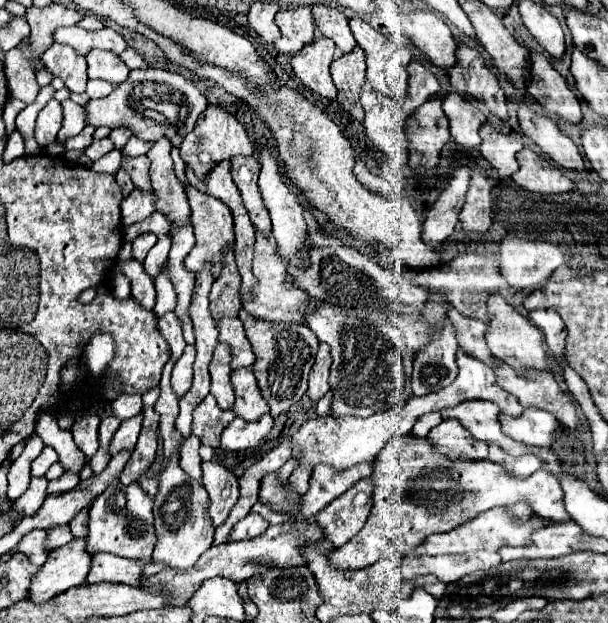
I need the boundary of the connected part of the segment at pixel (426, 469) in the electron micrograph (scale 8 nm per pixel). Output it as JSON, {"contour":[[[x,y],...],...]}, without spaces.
{"contour":[[[414,434],[396,436],[386,442],[372,462],[370,480],[374,486],[370,518],[348,544],[328,552],[328,558],[336,568],[364,568],[402,550],[412,552],[430,534],[448,532],[494,506],[526,502],[540,518],[552,522],[570,520],[562,502],[560,482],[554,474],[536,470],[528,478],[518,478],[502,464],[490,460],[450,460],[438,454],[428,438],[418,438]]]}

